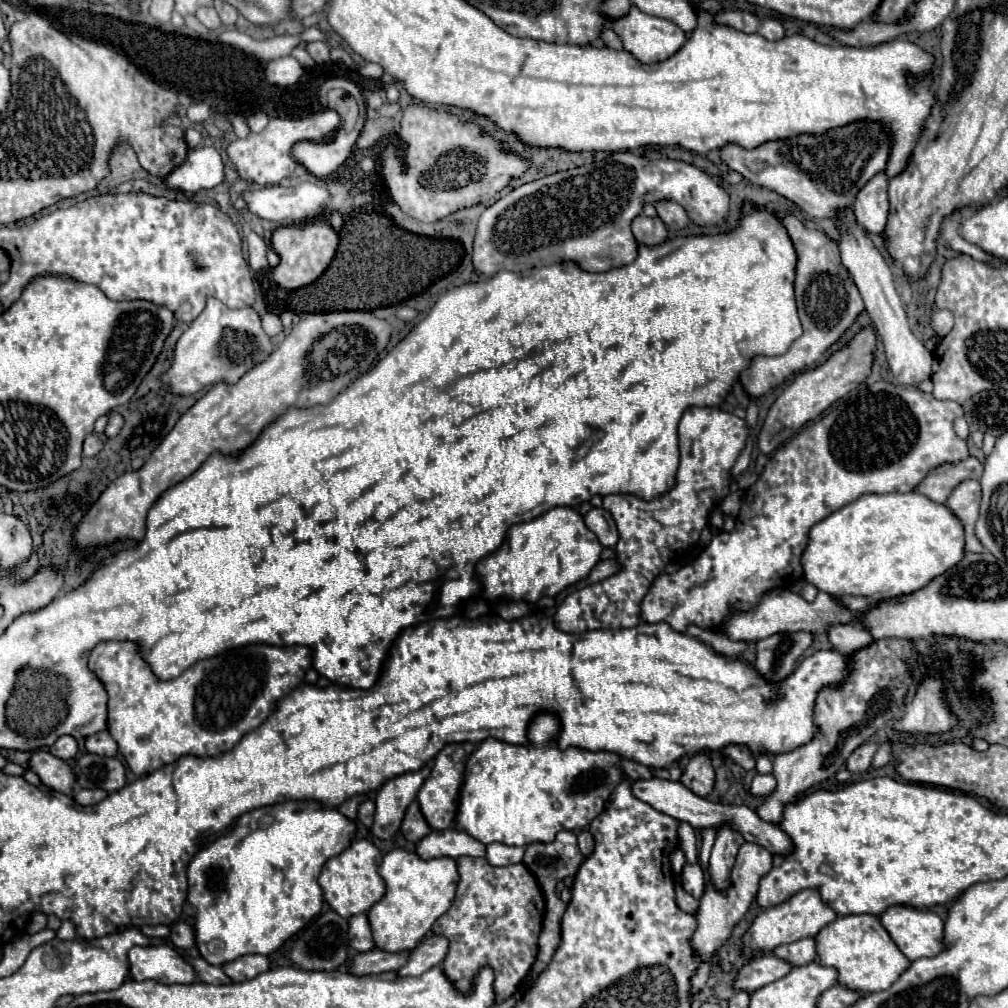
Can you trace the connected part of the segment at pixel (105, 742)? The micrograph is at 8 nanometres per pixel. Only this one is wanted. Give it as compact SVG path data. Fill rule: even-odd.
M100 731L96 735L90 735L86 739L86 749L94 755L104 755L104 757L114 757L118 753L118 745L108 731Z

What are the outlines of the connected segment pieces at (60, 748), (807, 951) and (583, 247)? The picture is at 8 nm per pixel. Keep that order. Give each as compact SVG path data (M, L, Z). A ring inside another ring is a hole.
M64 735L64 737L60 737L60 739L50 747L50 753L52 753L54 757L58 757L58 759L68 761L68 759L72 759L72 757L78 753L78 743L76 743L74 737Z
M804 937L804 939L790 943L790 945L780 945L774 949L774 955L780 959L788 959L796 967L806 965L816 959L816 939Z
M618 151L604 161L520 185L486 207L478 219L472 243L474 269L492 277L500 269L524 271L562 261L574 261L590 273L624 267L638 253L638 243L630 229L632 219L642 213L646 203L656 205L666 199L682 205L700 227L724 225L728 219L728 193L698 167L684 161L646 159L632 151Z

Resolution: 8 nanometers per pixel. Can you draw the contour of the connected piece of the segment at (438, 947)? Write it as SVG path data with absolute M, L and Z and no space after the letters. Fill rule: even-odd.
M442 935L426 937L410 955L410 961L400 969L400 975L422 975L444 961L448 953L448 939Z

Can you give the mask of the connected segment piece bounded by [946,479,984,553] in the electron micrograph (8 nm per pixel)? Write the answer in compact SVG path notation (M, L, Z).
M966 479L954 487L950 497L946 499L946 505L956 513L956 517L964 523L966 527L966 551L972 553L982 553L982 543L974 535L974 523L978 519L978 509L980 509L980 481L978 479Z

